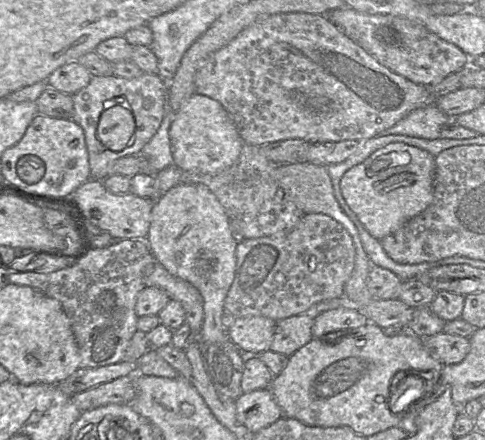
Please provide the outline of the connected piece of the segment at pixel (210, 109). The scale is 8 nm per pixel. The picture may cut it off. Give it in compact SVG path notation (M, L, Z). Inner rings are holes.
M197 93L174 115L169 136L174 164L192 173L215 174L229 168L238 160L244 145L233 119L223 106Z

